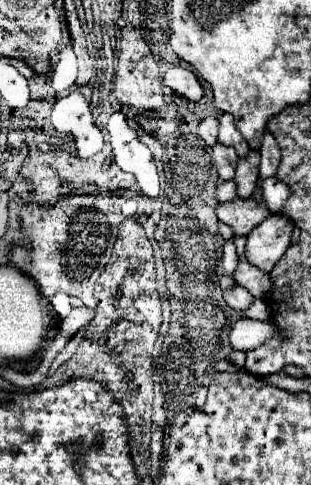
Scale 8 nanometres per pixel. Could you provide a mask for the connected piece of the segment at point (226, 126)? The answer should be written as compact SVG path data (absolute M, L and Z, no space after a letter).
M228 113L220 115L220 129L218 129L218 143L222 145L230 145L238 151L240 157L246 157L248 153L248 143L242 137L242 133L236 129L234 125L234 117L230 117Z

